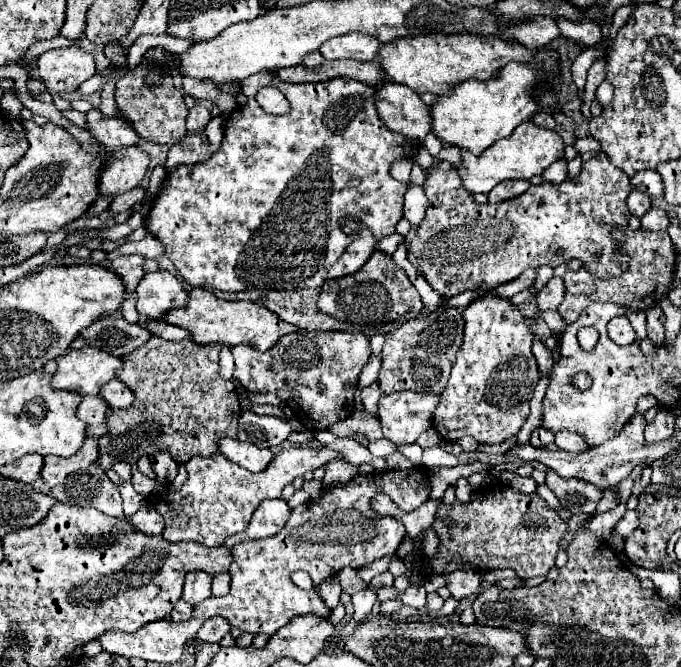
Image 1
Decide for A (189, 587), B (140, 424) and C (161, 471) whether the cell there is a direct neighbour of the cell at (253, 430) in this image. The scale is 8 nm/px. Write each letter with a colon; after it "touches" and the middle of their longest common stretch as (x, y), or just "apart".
A: apart
B: touches (238, 423)
C: apart

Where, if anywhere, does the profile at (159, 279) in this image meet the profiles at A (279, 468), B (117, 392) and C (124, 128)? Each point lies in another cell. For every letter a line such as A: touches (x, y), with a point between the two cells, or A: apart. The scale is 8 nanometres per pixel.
A: apart
B: apart
C: apart

